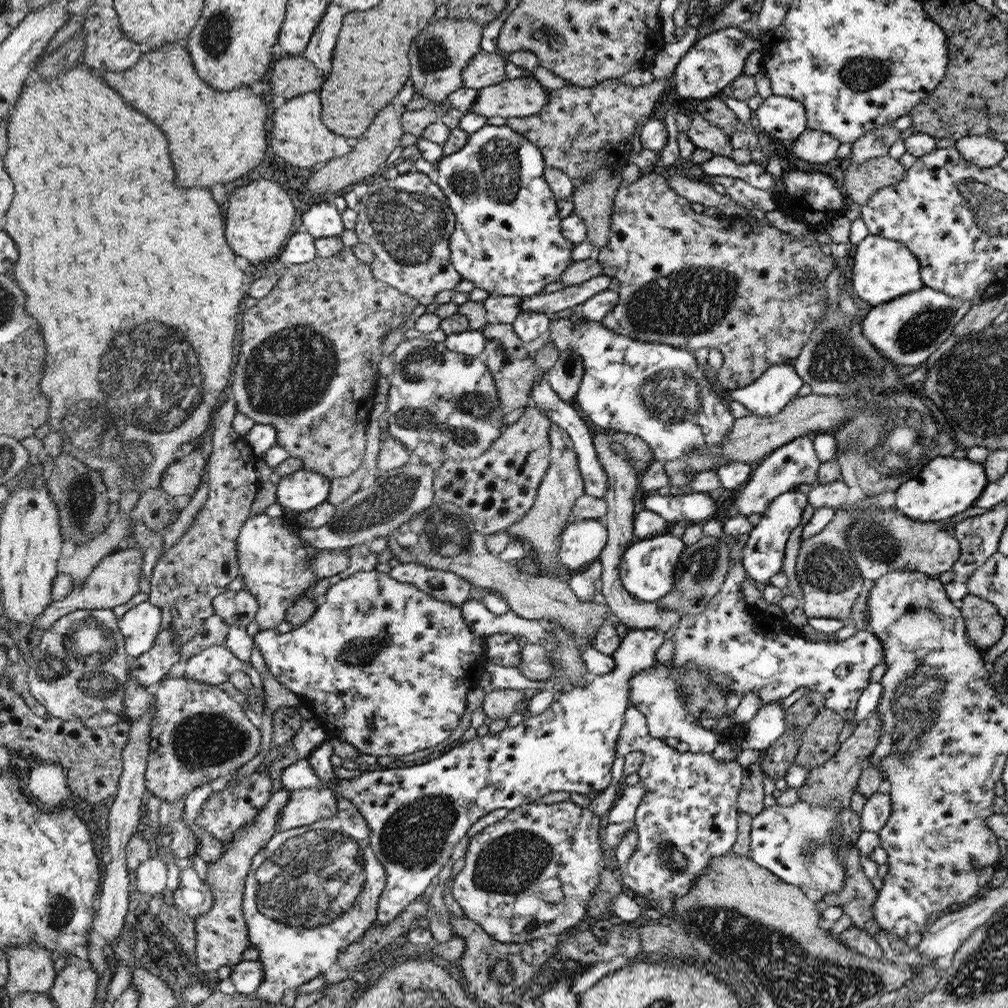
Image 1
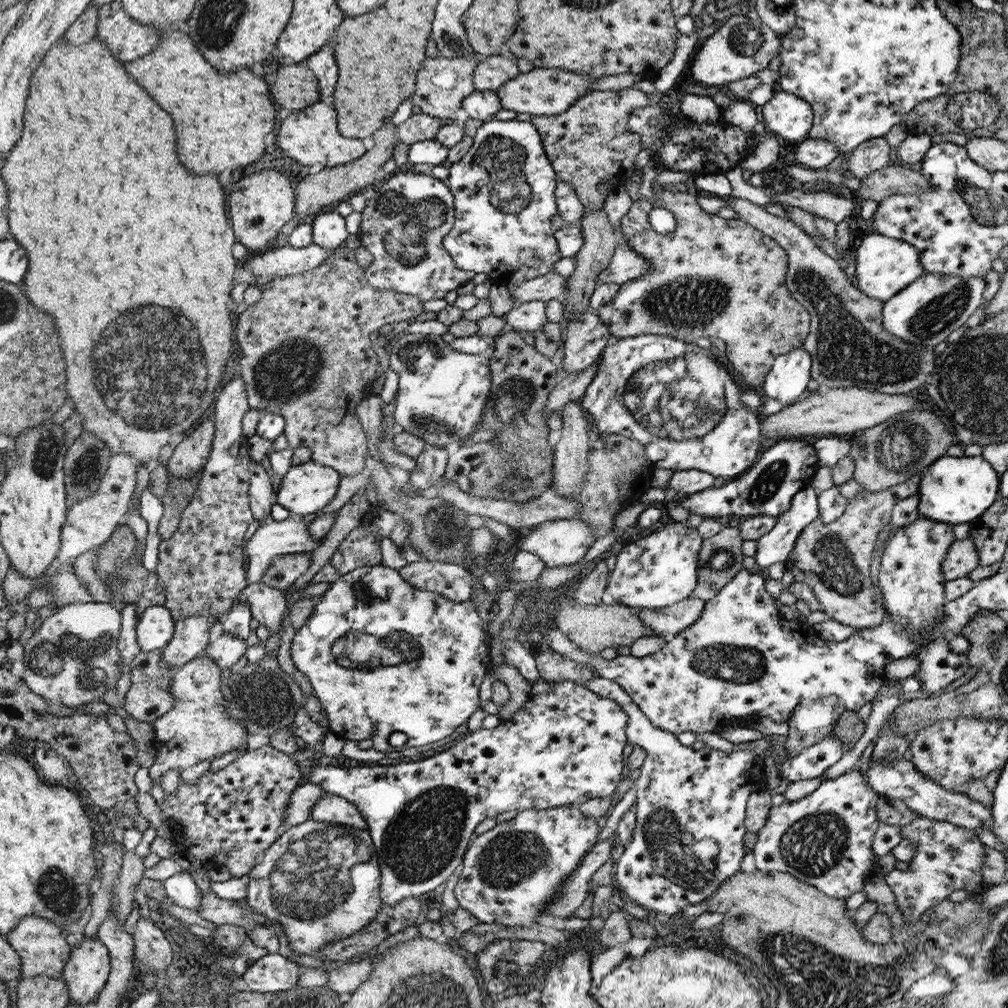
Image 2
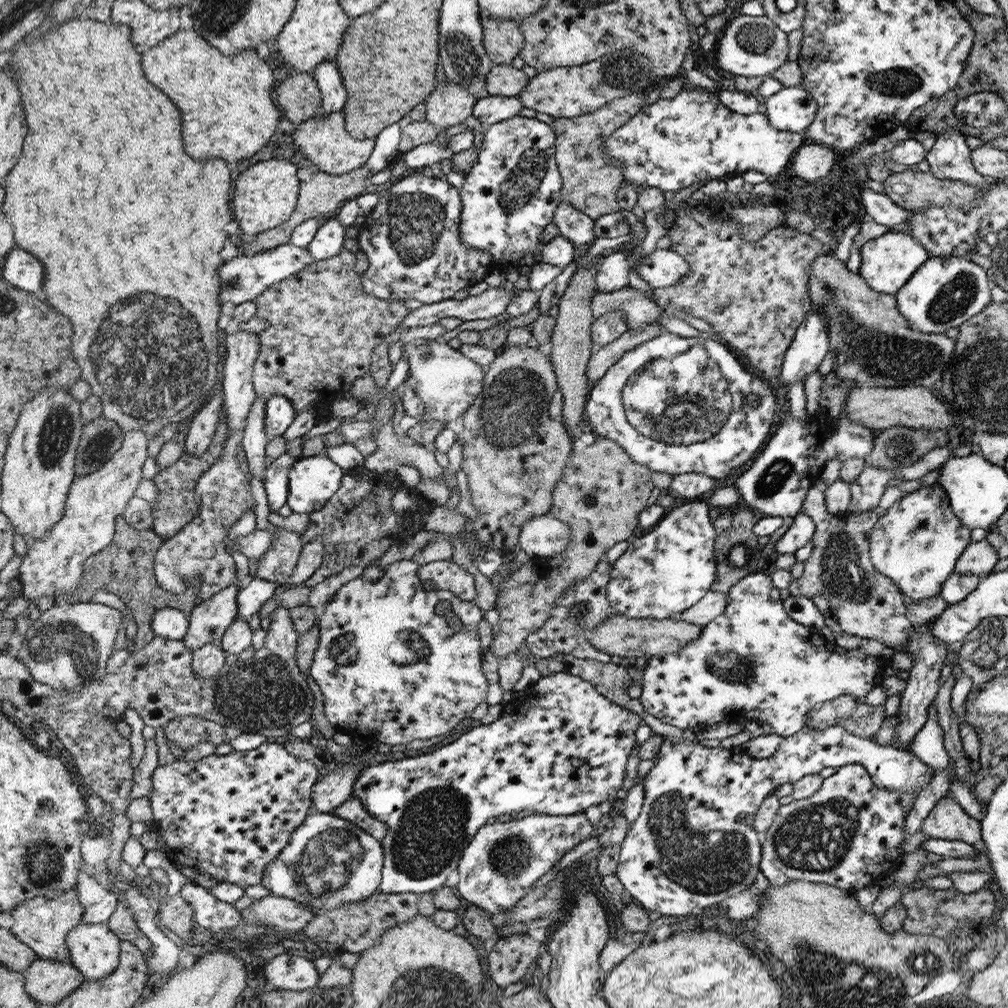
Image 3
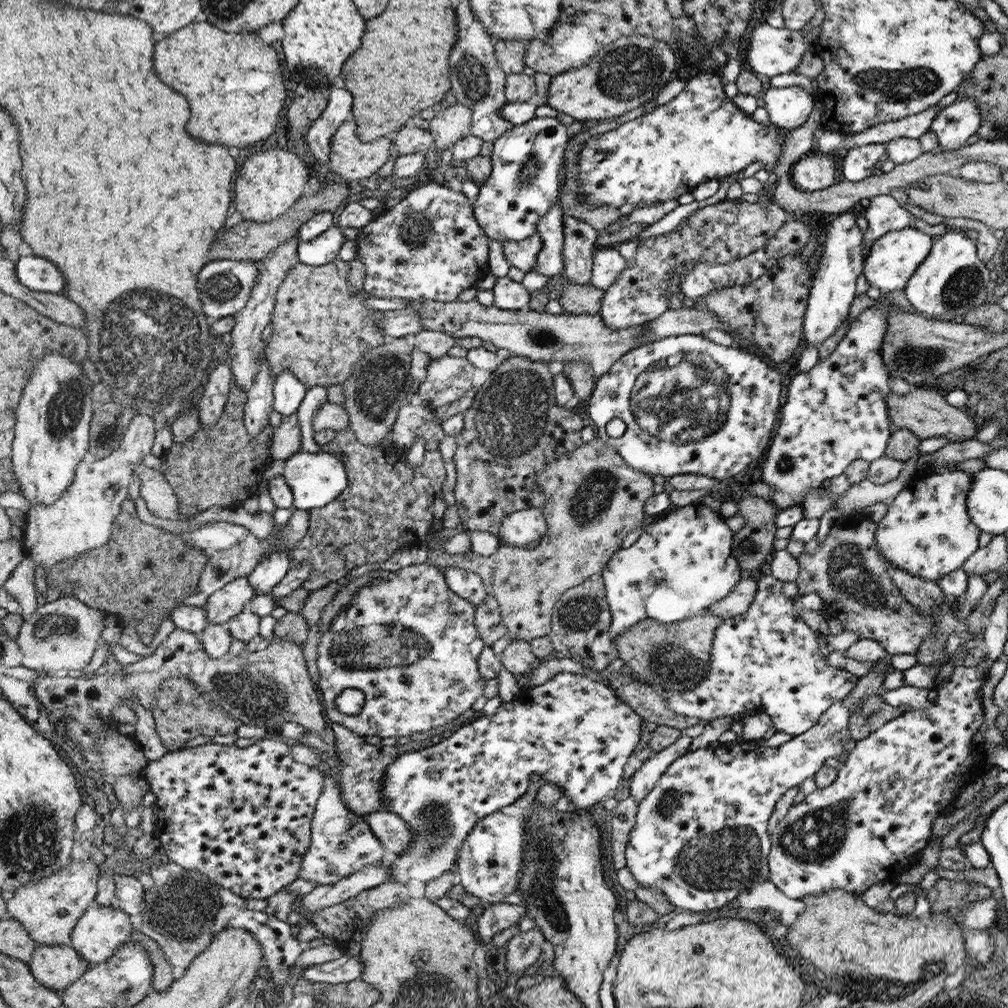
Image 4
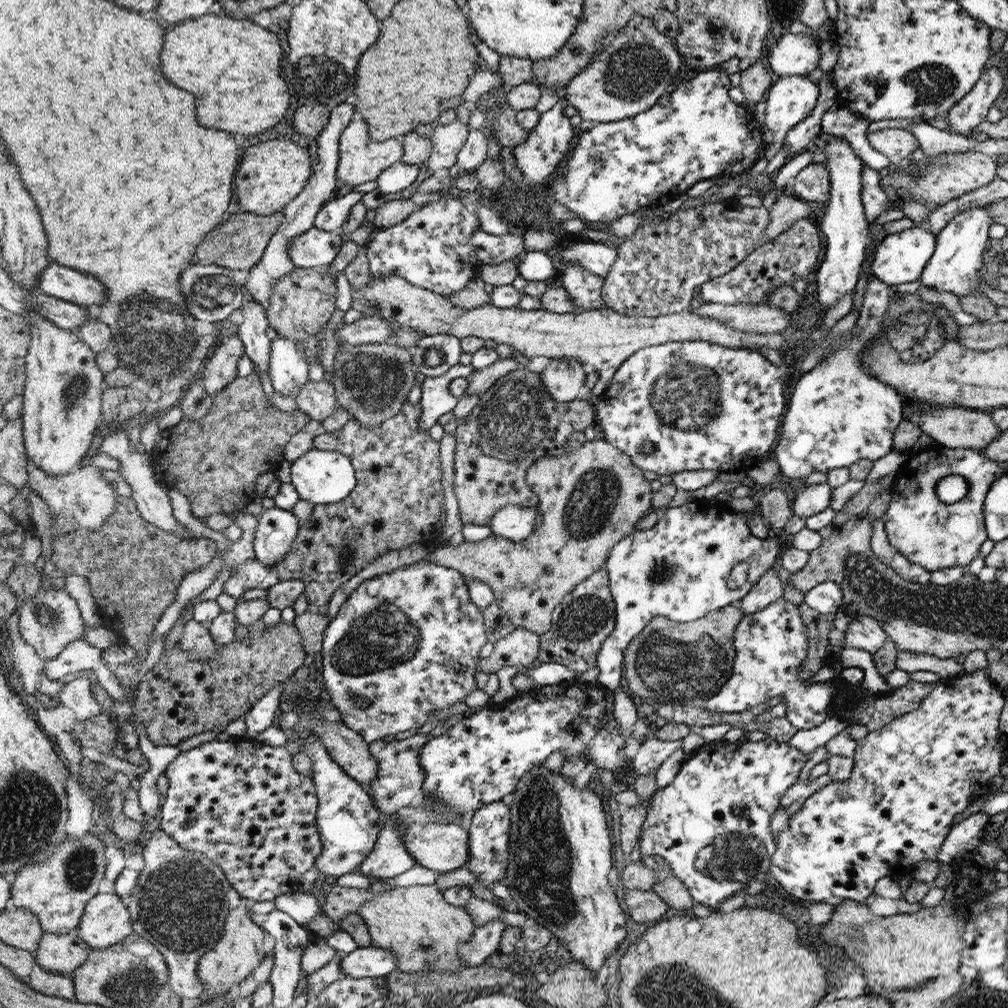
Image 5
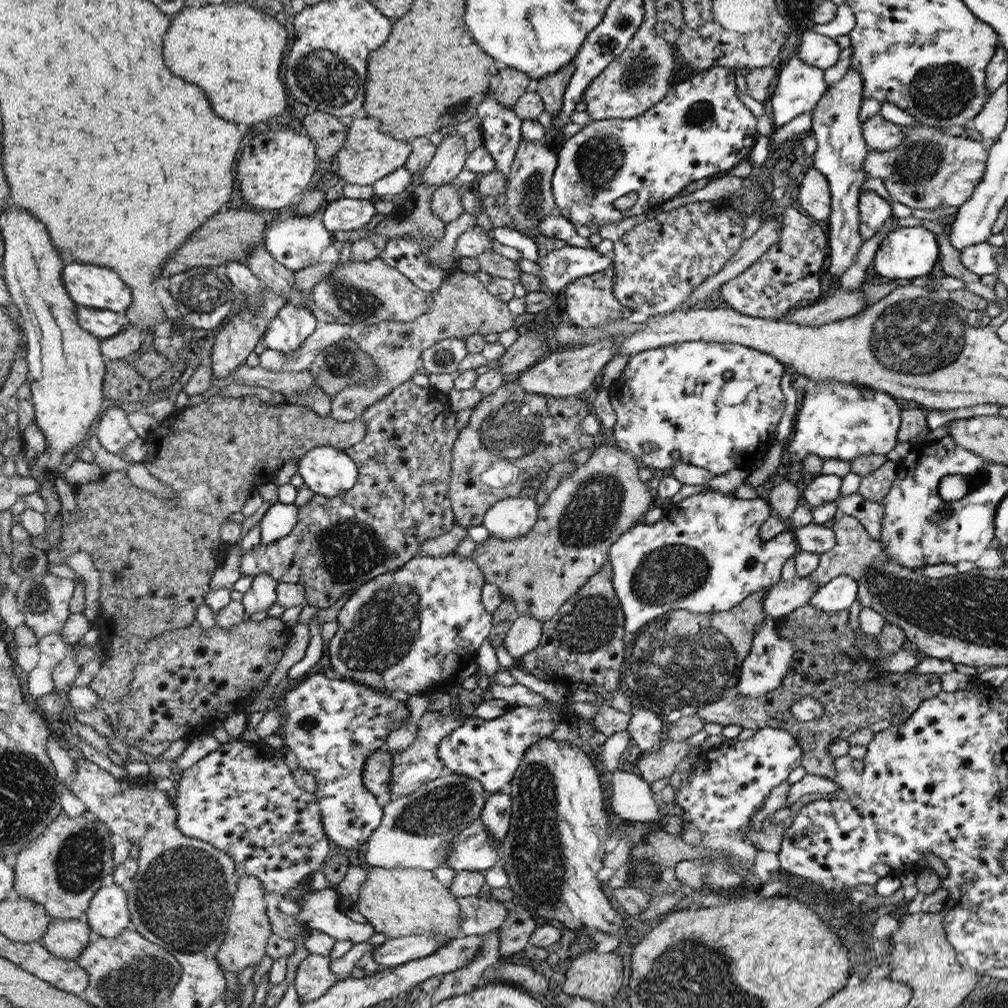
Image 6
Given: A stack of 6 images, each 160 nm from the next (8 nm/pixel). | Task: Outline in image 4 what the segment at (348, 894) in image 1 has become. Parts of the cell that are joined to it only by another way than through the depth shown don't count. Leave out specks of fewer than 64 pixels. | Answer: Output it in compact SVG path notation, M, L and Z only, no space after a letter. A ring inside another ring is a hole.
M326 776L326 786L318 799L312 820L312 839L301 858L299 878L320 885L330 885L360 872L367 866L383 860L385 847L374 836L372 828L362 815L354 814L342 802L341 784L334 776Z

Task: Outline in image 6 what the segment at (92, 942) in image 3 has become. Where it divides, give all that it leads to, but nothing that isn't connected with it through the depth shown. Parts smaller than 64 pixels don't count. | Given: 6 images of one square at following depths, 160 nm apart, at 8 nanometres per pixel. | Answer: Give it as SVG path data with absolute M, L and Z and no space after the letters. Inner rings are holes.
M118 884L102 887L93 896L85 913L91 930L104 938L115 938L132 923L128 892Z

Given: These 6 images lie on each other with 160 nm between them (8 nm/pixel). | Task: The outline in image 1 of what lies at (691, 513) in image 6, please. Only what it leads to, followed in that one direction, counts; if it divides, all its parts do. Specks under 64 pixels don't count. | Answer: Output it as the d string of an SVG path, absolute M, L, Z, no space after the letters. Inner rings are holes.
M668 531L650 539L635 540L620 560L619 577L622 586L634 598L644 602L656 602L659 598L663 598L674 588L677 581L675 570L678 558L686 547L686 542L682 541L682 538L676 538Z

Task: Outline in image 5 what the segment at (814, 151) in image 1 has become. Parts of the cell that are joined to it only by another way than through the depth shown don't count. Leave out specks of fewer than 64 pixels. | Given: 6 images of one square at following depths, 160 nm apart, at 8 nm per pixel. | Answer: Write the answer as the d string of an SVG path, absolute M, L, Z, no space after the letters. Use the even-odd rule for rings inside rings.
M810 163L796 176L791 193L826 208L831 191L831 172L822 163Z

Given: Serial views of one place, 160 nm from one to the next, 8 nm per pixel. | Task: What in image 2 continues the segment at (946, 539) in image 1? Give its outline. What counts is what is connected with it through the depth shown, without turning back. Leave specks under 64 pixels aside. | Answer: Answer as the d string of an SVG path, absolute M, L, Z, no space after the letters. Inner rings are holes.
M969 538L956 539L941 565L946 581L968 576L979 565L978 550L974 547L974 542Z

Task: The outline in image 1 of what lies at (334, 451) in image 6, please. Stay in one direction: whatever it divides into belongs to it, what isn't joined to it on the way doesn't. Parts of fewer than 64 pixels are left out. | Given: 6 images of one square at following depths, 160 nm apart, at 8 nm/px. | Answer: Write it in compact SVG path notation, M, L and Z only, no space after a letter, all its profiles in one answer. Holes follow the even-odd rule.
M302 468L282 477L277 486L277 504L299 515L329 500L331 487L331 480L321 473Z

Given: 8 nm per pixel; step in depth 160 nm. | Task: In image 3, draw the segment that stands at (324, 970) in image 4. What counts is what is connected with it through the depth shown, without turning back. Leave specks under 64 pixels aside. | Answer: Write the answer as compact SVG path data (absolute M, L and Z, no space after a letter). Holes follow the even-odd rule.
M288 953L266 964L266 981L271 989L302 991L316 986L320 977L313 961Z

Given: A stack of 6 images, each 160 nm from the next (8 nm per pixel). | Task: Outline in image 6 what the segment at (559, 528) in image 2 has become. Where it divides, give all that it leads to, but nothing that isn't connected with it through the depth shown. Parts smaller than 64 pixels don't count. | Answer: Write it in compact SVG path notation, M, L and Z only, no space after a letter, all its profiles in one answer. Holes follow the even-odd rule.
M509 497L494 503L486 512L484 526L491 539L521 539L537 525L540 508L534 497Z

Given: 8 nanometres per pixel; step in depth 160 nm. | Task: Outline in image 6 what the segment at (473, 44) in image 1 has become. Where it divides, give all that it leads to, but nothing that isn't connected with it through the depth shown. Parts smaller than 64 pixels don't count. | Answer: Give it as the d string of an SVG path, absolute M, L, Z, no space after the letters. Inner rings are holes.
M457 133L448 134L442 144L437 147L437 153L422 172L424 183L445 185L456 181L458 173L465 168L467 151L465 140Z

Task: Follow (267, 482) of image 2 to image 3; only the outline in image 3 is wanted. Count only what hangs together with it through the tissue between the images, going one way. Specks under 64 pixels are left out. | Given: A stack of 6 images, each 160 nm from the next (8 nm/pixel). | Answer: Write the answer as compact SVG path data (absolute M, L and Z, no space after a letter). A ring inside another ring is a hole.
M259 398L253 404L253 408L249 412L247 419L247 427L245 428L244 439L242 445L245 450L248 468L253 478L263 479L265 477L265 466L267 463L264 449L270 441L270 437L264 430L264 411L265 402L263 398Z

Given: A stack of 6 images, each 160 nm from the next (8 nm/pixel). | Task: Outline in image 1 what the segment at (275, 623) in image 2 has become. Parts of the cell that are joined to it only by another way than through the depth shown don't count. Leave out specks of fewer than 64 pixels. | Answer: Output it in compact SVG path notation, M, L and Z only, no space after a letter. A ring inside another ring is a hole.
M247 590L224 591L213 598L214 615L224 619L226 625L247 626L255 621L258 601Z

